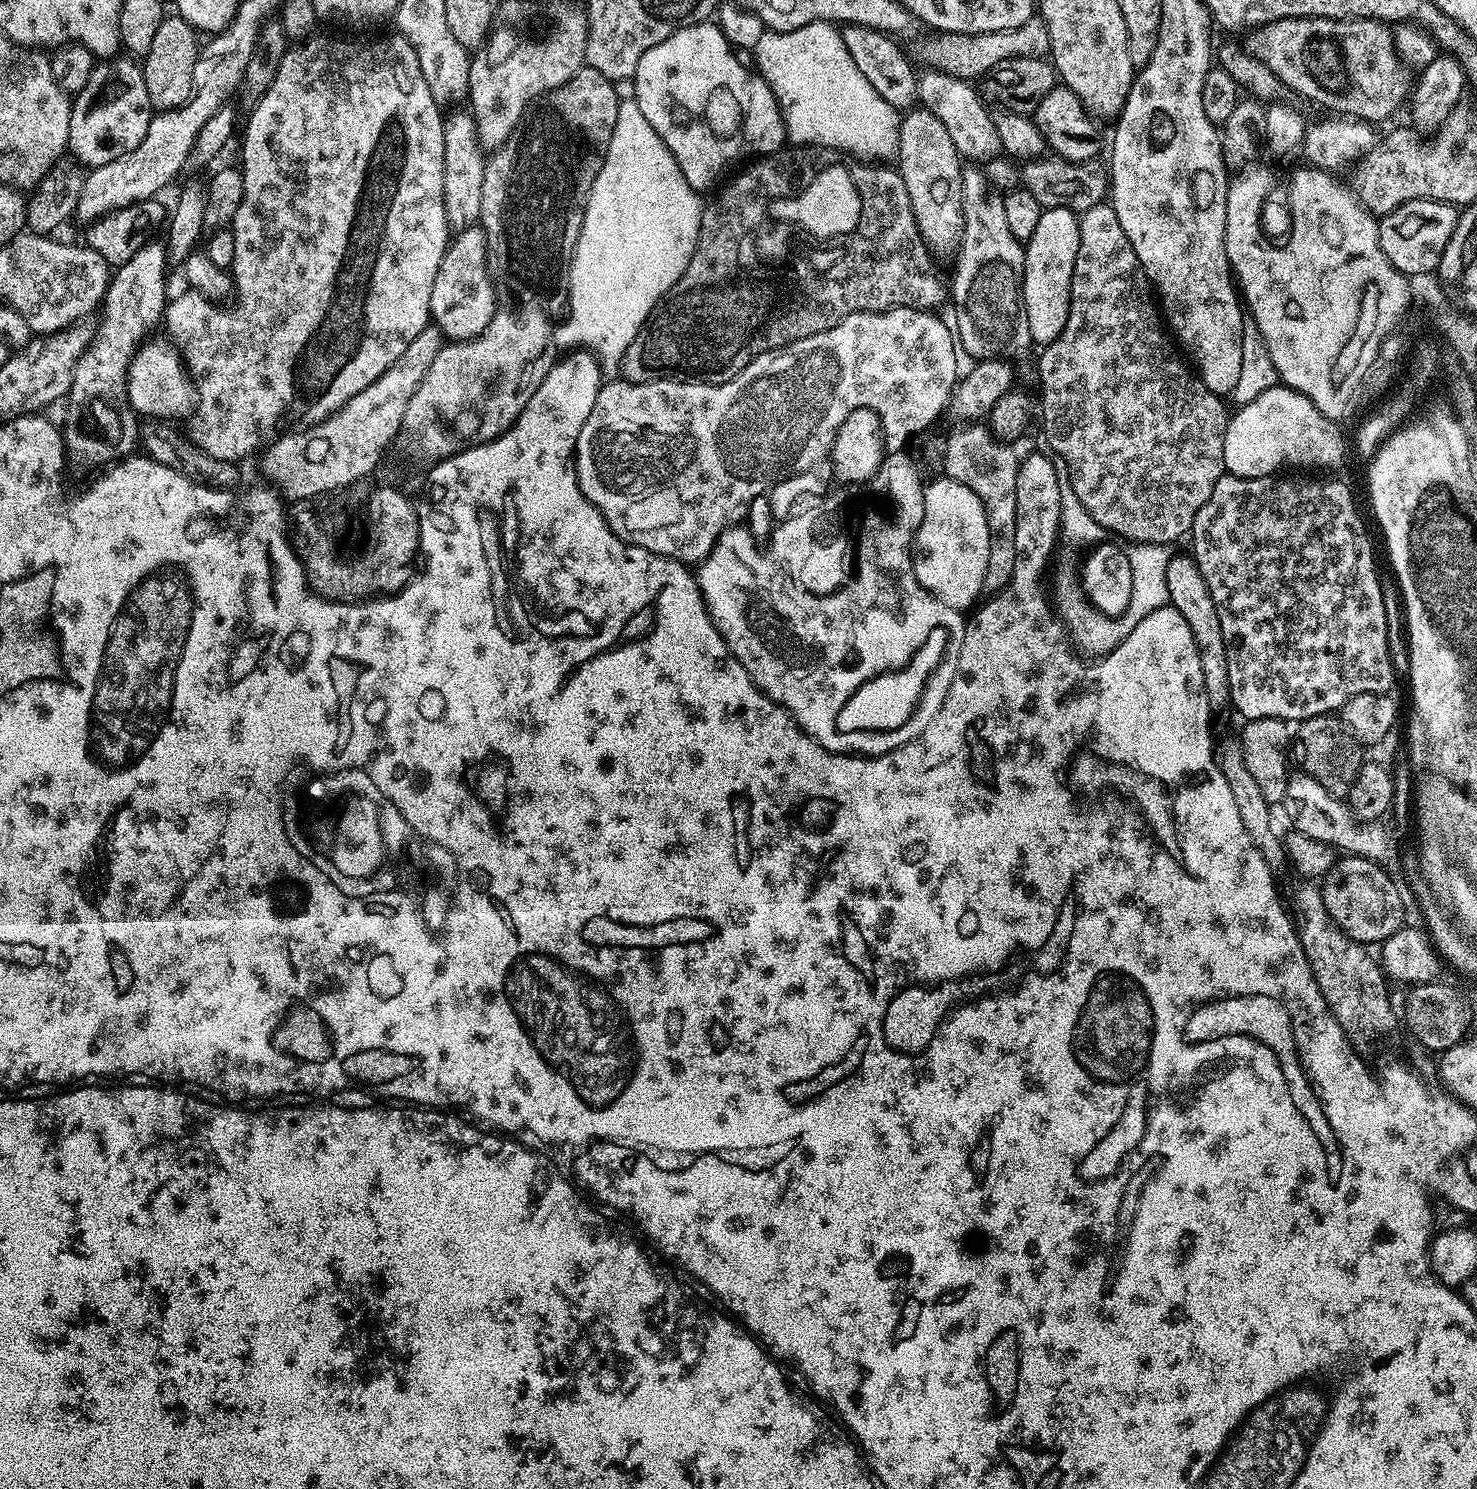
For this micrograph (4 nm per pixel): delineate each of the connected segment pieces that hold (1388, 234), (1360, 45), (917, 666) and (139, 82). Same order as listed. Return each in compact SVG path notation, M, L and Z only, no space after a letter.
M1437 200L1406 202L1390 214L1379 217L1382 254L1386 254L1390 263L1407 277L1436 272L1459 221L1457 205L1443 204Z
M1307 16L1306 18L1298 18L1297 20L1280 20L1277 24L1270 24L1267 28L1263 29L1262 36L1264 36L1262 59L1266 62L1266 66L1270 66L1270 70L1274 70L1274 74L1280 80L1281 85L1287 91L1289 88L1290 91L1297 92L1298 95L1305 96L1306 99L1313 100L1314 103L1321 104L1324 108L1329 108L1332 111L1329 113L1339 114L1344 118L1365 122L1388 120L1403 104L1405 107L1406 101L1413 91L1413 69L1404 63L1400 50L1396 47L1396 38L1393 29L1382 20L1327 20L1326 18L1318 18L1317 16Z
M945 628L930 630L926 642L913 654L912 660L903 670L889 670L882 678L867 680L842 706L836 716L836 727L845 734L879 734L903 729L916 712L920 695L928 680L939 668L944 651L948 649L948 631Z
M124 54L101 59L90 74L90 82L86 82L72 100L67 151L71 159L85 169L106 166L106 162L130 154L130 150L146 138L153 115L150 94L146 94L143 67Z

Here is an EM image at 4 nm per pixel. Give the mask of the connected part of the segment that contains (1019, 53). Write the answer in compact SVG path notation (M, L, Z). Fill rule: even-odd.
M1033 14L1022 26L1010 30L998 30L997 32L979 32L973 36L963 34L945 39L945 44L940 44L932 52L932 60L939 71L957 76L969 82L976 82L987 77L992 69L1000 64L1005 64L1010 58L1034 58L1035 56L1047 57L1050 52L1050 34L1048 25Z

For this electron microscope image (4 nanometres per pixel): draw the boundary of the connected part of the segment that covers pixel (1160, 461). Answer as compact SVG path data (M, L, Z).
M1103 202L1092 209L1088 209L1080 216L1080 241L1078 242L1078 258L1074 262L1074 274L1072 275L1072 305L1070 306L1070 314L1066 318L1066 326L1062 330L1062 334L1058 334L1056 341L1047 345L1043 349L1044 352L1040 356L1040 388L1044 391L1044 400L1042 396L1042 420L1044 416L1044 436L1048 439L1048 444L1053 448L1051 451L1055 453L1059 460L1066 462L1066 470L1068 476L1072 480L1074 486L1074 494L1078 494L1078 502L1082 502L1082 506L1086 506L1086 514L1090 514L1090 518L1094 518L1094 522L1100 525L1105 533L1113 532L1121 541L1128 540L1132 544L1167 544L1175 545L1175 540L1180 540L1189 535L1192 530L1192 523L1198 514L1198 510L1202 510L1202 506L1206 506L1206 502L1210 498L1210 494L1214 494L1214 486L1224 475L1224 439L1226 438L1226 430L1228 429L1228 421L1230 419L1229 409L1224 409L1225 401L1221 397L1216 396L1211 390L1202 383L1199 375L1194 374L1193 369L1187 363L1176 360L1177 349L1170 343L1169 337L1166 335L1165 325L1162 323L1162 312L1158 307L1157 301L1154 299L1154 289L1148 283L1148 278L1140 268L1138 262L1138 254L1134 254L1134 246L1130 246L1130 238L1126 238L1126 230L1122 230L1122 222L1118 222L1118 214L1114 214L1111 203Z

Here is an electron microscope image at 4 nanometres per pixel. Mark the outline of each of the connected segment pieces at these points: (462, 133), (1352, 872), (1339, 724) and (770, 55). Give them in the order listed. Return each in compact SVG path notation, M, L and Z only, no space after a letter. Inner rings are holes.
M471 111L456 112L444 122L444 201L448 227L459 230L475 225L482 210L482 181L486 179L486 149Z
M1341 855L1333 868L1323 876L1321 892L1333 923L1359 944L1379 945L1386 938L1390 938L1390 934L1405 927L1405 893L1400 892L1398 886L1394 886L1387 872L1379 868L1373 860Z
M1325 714L1323 716L1311 716L1309 720L1301 720L1295 725L1294 739L1290 744L1290 752L1294 757L1296 764L1301 773L1310 778L1314 778L1314 782L1318 782L1318 786L1322 786L1335 800L1344 800L1350 794L1350 790L1354 786L1354 782L1360 776L1362 766L1366 763L1365 745L1361 744L1358 737L1344 724L1339 715Z
M815 20L798 30L774 32L765 30L754 49L755 71L770 86L774 98L780 103L784 116L787 139L796 146L835 148L845 154L863 158L868 162L884 162L897 155L901 113L880 98L866 77L855 66L843 45L841 29L835 23Z

